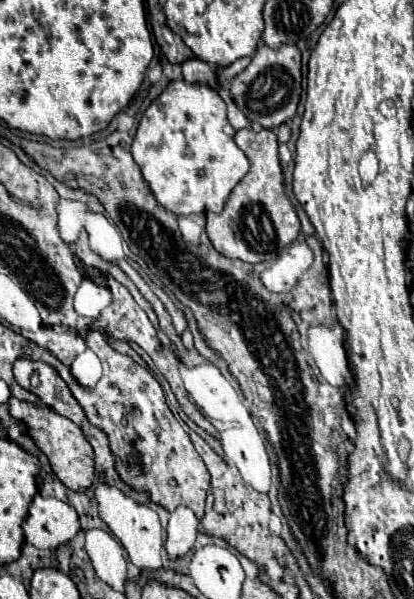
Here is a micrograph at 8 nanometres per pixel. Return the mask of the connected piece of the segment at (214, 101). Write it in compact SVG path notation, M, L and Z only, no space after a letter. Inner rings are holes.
M171 81L167 89L143 113L131 151L133 151L133 159L143 171L145 181L155 193L159 205L163 205L165 209L177 215L191 215L191 213L203 213L203 211L219 213L231 189L249 171L249 159L237 147L233 133L229 131L225 101L213 87L205 83ZM197 169L205 169L205 177L197 177Z

